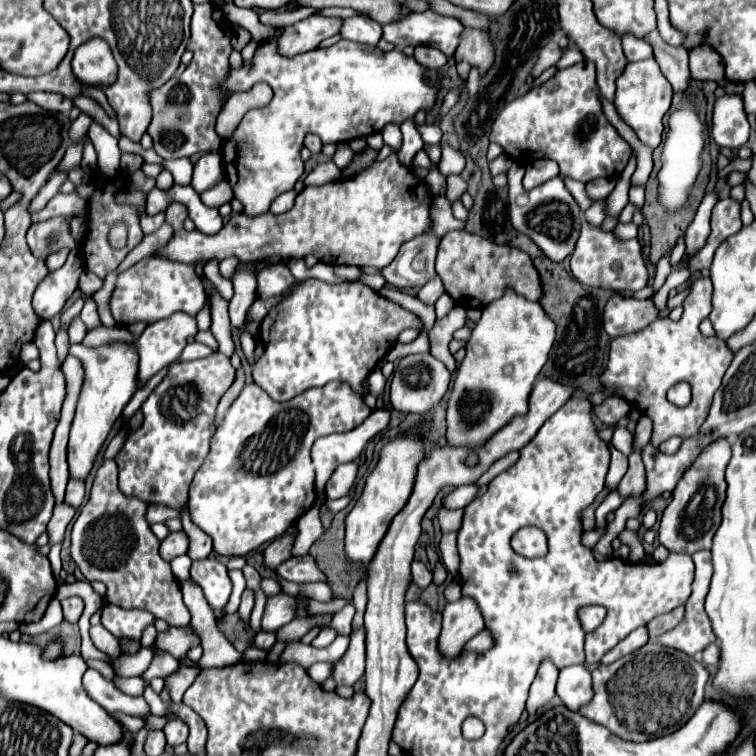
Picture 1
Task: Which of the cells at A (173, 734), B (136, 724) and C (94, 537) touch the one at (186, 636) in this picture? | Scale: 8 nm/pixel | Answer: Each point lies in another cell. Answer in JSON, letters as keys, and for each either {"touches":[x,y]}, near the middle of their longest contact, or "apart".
{"A":"apart","B":"apart","C":{"touches":[177,626]}}

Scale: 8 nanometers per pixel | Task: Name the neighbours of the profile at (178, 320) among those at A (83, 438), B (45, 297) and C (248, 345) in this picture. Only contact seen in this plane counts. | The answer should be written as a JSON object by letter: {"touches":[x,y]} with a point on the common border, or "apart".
{"A":{"touches":[138,363]},"B":"apart","C":"apart"}

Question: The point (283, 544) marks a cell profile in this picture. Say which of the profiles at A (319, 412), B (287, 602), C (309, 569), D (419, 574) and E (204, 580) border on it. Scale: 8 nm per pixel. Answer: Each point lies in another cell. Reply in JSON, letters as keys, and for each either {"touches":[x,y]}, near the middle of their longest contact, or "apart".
{"A":{"touches":[274,539]},"B":"apart","C":{"touches":[282,563]},"D":"apart","E":"apart"}

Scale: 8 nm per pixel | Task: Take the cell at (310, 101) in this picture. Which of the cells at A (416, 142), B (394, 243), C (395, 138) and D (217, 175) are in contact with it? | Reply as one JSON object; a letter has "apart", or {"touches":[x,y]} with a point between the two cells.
{"A":{"touches":[405,120]},"B":{"touches":[255,214]},"C":{"touches":[390,123]},"D":{"touches":[222,163]}}

